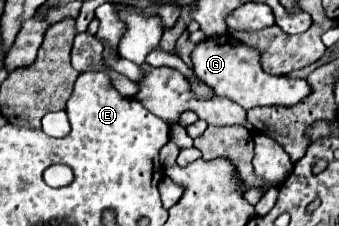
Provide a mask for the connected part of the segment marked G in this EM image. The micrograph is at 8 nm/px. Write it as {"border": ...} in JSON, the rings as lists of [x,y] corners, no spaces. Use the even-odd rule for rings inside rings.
{"border":[[[231,34],[211,36],[199,42],[191,52],[191,70],[201,84],[209,86],[215,94],[223,94],[231,98],[245,110],[255,106],[291,106],[301,102],[301,98],[309,94],[307,80],[267,74],[261,68],[259,50],[235,40]]]}

